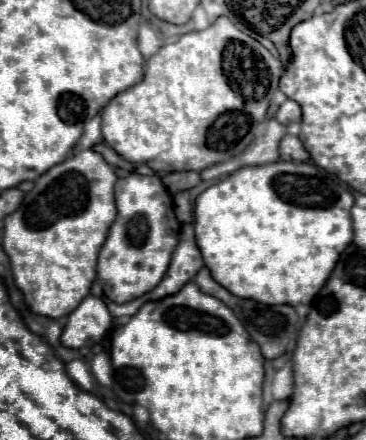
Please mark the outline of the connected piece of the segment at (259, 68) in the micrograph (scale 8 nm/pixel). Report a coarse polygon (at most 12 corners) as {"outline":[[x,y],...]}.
{"outline":[[227,16],[103,110],[159,172],[243,152],[283,64]]}

